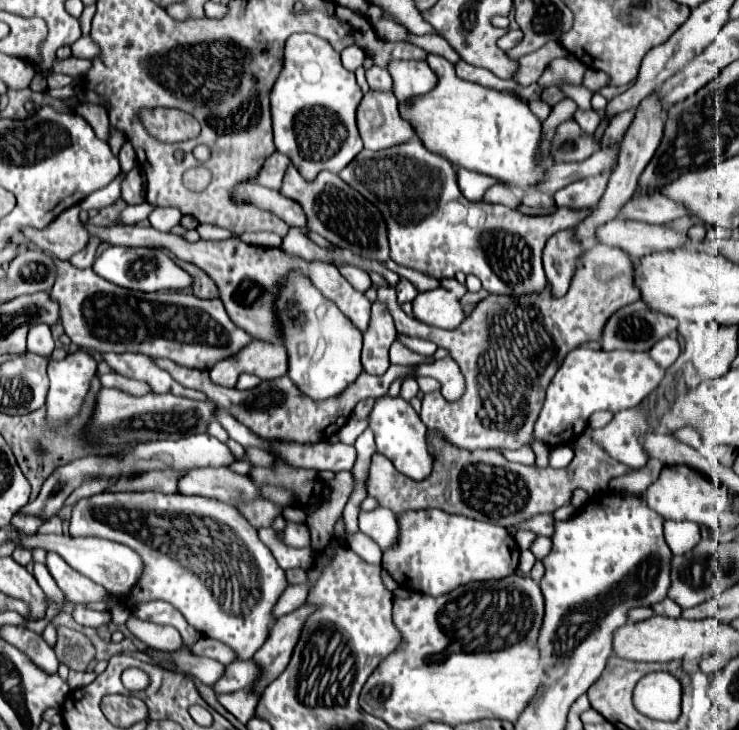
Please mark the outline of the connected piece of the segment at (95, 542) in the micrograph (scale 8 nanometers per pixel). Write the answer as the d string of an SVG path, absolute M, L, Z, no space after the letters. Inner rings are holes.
M39 533L29 537L27 545L31 549L43 547L45 551L57 551L75 571L79 571L81 575L85 575L93 583L105 587L111 593L106 603L109 605L111 615L113 615L113 623L125 625L125 621L129 619L131 613L121 605L121 595L125 595L135 585L135 581L141 577L141 571L143 571L141 559L133 549L129 549L121 543L99 539L99 537L65 537L65 535L55 537L55 535L39 535ZM101 543L103 543L103 551L101 551Z

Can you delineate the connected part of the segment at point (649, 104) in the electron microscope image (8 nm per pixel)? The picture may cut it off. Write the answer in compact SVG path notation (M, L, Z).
M647 95L639 105L637 105L637 111L635 111L635 117L633 117L633 123L629 125L623 141L621 141L621 155L619 155L619 165L617 169L613 171L611 179L609 179L609 185L601 197L601 201L597 203L593 215L589 215L581 225L577 225L577 237L579 241L587 243L593 239L593 231L595 227L599 227L601 223L609 221L609 219L615 219L619 215L619 209L633 197L635 189L637 189L637 183L639 183L639 177L641 177L641 171L647 167L647 163L651 161L653 153L657 151L659 143L661 143L661 135L663 135L663 121L661 117L657 115L657 99L653 99L653 95Z

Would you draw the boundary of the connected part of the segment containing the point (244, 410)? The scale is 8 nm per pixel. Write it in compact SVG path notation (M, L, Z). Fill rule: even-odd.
M153 359L153 363L157 363L161 369L169 371L169 375L189 387L189 389L197 389L203 391L209 401L217 403L219 409L225 409L227 413L231 413L239 423L243 423L245 427L249 427L259 439L269 441L271 445L275 443L321 443L327 441L331 435L335 435L351 417L353 407L361 401L361 399L377 399L381 395L387 395L389 385L411 371L411 367L399 367L399 365L391 365L385 375L369 375L369 373L361 373L357 377L357 383L353 383L353 387L347 387L341 395L337 395L335 399L309 399L303 391L297 389L297 385L291 383L291 379L287 375L283 375L281 379L271 379L271 381L261 381L257 387L249 389L249 391L241 391L241 389L227 389L221 385L211 383L209 373L207 371L197 371L197 369L189 369L189 367L181 367L169 359Z

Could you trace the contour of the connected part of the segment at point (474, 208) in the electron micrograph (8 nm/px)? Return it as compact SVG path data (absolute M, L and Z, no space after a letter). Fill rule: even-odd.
M409 141L385 151L363 149L361 155L357 155L357 159L353 159L353 163L339 173L339 177L381 211L385 223L389 225L389 255L397 265L415 269L435 279L455 277L457 271L463 271L465 275L473 273L481 279L485 291L499 295L525 295L531 291L541 291L547 283L541 265L541 251L547 239L561 229L575 227L581 223L581 219L585 219L585 215L589 215L585 209L569 207L559 207L551 215L523 215L521 211L505 205L483 201L473 203L461 195L455 167L447 159L425 149L419 141Z

